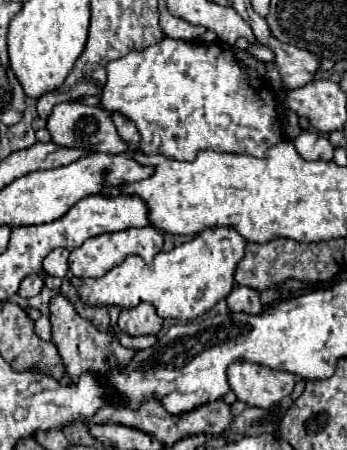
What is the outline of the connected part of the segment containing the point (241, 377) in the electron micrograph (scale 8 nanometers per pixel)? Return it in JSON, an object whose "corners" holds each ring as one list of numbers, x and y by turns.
{"corners":[[234,362,228,370,230,388,238,400,256,408,272,408,288,398,294,390,294,374,280,370,266,370,266,366,254,366,248,362]]}

